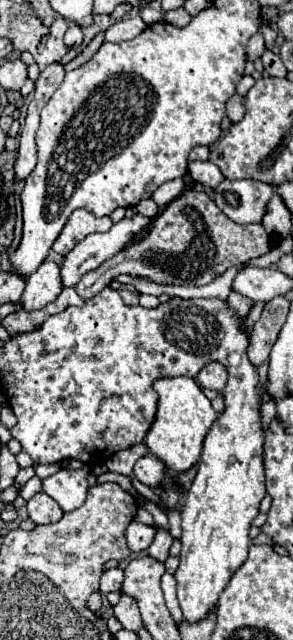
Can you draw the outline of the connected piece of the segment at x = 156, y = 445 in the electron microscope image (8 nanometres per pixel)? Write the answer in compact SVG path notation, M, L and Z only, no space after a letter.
M163 377L153 383L153 389L159 395L157 413L153 425L147 431L145 445L171 471L187 471L199 461L203 439L209 433L213 421L217 419L217 411L211 407L211 401L203 395L197 381L191 377Z

